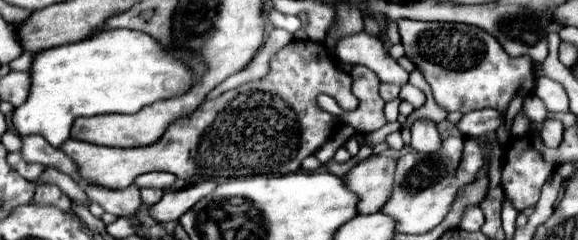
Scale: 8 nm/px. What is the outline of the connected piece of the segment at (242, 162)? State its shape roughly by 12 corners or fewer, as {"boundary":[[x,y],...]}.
{"boundary":[[291,41],[269,73],[205,99],[157,145],[67,139],[81,177],[123,189],[295,173],[355,109],[323,43]]}

